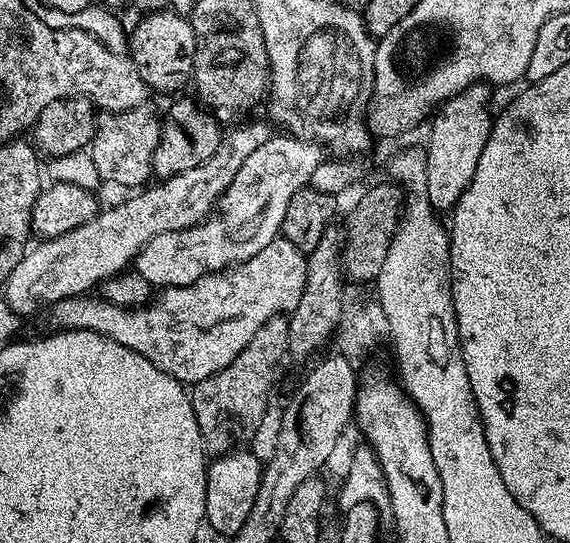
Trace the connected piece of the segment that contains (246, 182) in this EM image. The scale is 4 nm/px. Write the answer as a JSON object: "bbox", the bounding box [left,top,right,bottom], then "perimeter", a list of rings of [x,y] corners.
{"bbox":[135,136,323,288],"perimeter":[[[292,136],[281,137],[285,138],[269,137],[267,144],[259,144],[259,148],[255,148],[255,152],[243,160],[243,168],[235,172],[235,180],[231,180],[221,195],[219,212],[210,214],[198,226],[183,228],[179,232],[163,232],[163,236],[155,236],[155,240],[148,242],[137,254],[135,273],[143,276],[143,280],[147,280],[153,288],[186,286],[195,284],[195,280],[203,276],[214,274],[216,270],[228,270],[240,262],[251,260],[255,252],[267,248],[267,244],[271,244],[271,240],[275,240],[281,233],[283,216],[287,216],[287,204],[291,204],[291,196],[309,186],[311,172],[315,172],[315,168],[319,168],[323,161],[323,150],[318,143]]]}

